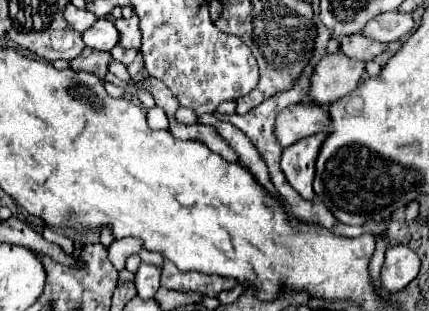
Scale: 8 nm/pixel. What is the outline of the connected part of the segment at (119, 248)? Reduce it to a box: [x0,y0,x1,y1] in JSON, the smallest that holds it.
[108,239,140,271]

